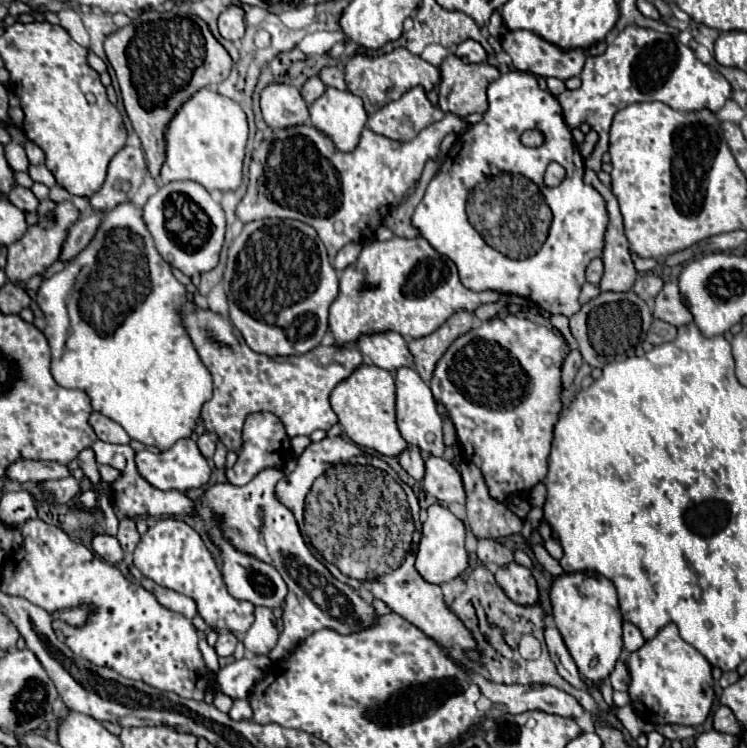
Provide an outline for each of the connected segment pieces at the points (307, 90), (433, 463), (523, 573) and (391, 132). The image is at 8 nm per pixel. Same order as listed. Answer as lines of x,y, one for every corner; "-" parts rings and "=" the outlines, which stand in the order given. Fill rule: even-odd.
313,76
313,78
309,78
309,80
303,84
301,96
303,96
303,100
305,100
307,104
313,104
313,102
323,94
323,90
325,90
323,82
319,82
319,78
=
429,456
425,460
423,488
431,496
435,496
441,504
451,504
451,502
465,504
465,490
463,490
461,474
445,458
=
517,562
501,566
495,572
495,580
515,604
521,604
521,606
537,604
537,600
539,600
537,582
535,582
531,570
519,566
=
415,86
407,90
399,100
393,100
381,110
369,114
367,126
391,140
409,142
429,124
443,120
443,116
445,112
431,104
423,86

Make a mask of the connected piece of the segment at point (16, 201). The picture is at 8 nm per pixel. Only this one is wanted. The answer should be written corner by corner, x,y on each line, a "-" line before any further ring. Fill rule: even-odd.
13,186
11,192
7,194
7,200
23,212
35,212
37,204
39,204
35,194
29,188
23,188
23,186

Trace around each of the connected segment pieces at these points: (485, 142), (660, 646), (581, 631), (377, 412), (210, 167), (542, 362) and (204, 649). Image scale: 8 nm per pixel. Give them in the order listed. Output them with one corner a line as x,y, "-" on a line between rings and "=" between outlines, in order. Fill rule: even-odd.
507,72
501,74
501,78
497,78
489,90
489,108
483,116
481,122
471,124
463,134
457,136
457,142
453,144
453,150
449,154
455,156
447,156
443,160
441,170
435,174
435,178
429,182
423,200
419,202
419,206
413,212
411,224
421,232
421,236
443,256
451,258
457,264
461,282
469,288
469,290
495,290
501,294
517,294
523,296
531,302
535,302
537,306
541,306
543,310
551,312
551,314
565,314
565,316
573,316
575,312
579,312
579,292
581,286
585,282
585,268
587,264
603,254
603,230
607,226
607,210
605,210
605,202
599,196
599,192
591,186
587,186
583,182
583,172
585,172
585,164
583,164
583,156
579,152
579,148
573,142
571,136
571,128
563,122
563,114
561,114
561,106
559,102
553,98
551,92
541,90
537,84
537,78
533,74
527,72
-
525,130
539,130
545,138
545,142
539,148
527,148
521,144
521,134
-
549,162
559,162
565,170
567,170
567,178
555,186
555,188
547,188
543,184
543,174
545,168
549,166
-
499,172
511,172
511,174
523,174
529,180
533,180
541,194
545,196
545,202
549,204
551,212
553,212
553,222
549,228
549,236
545,240
545,244
541,246
541,250
525,260
511,260
507,256
503,256
501,252
497,252
495,248
491,248
489,244
485,244
485,240
479,236
479,232
469,224
467,220
467,212
465,212
465,202
467,202
467,194
487,176
499,174
=
673,622
663,626
655,638
627,656
629,668
629,698
639,718
649,724
681,724
701,726
711,712
715,700
713,666
703,654
687,644
=
563,572
561,576
555,576
549,598
553,606
555,624
583,678
593,680
597,684
603,678
609,678
617,658
623,652
623,640
621,640
623,618
619,612
617,590
613,582
595,572
571,572
571,574
-
593,658
597,658
595,668
591,668
=
361,364
351,376
333,388
329,400
343,432
355,444
377,450
385,456
399,456
407,448
407,442
401,438
395,424
395,380
389,370
375,364
=
209,88
197,90
167,124
167,152
159,178
163,184
173,180
193,180
211,190
235,190
241,184
241,170
247,144
247,118
237,102
211,92
=
519,312
503,318
491,318
461,334
441,356
431,378
435,402
443,404
447,418
457,430
457,440
463,448
463,460
481,468
489,496
503,502
509,496
527,496
531,488
545,480
551,452
553,428
563,410
561,364
569,344
563,334
540,314
=
203,634
201,636
204,636
204,639
200,637
198,645
202,653
205,665
210,672
217,673
220,670
218,656
214,648
209,646
207,643
205,635

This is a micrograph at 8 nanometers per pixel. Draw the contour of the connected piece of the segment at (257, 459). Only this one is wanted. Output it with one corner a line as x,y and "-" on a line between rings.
259,412
259,414
251,414
245,422
243,428
243,448
239,452
239,460
231,470
227,472
227,480
235,482
237,486
247,484
259,470
267,468
267,466
285,466
285,458
291,456
291,448
289,448
289,436
283,430
283,424
279,422
279,418
275,418
273,414
267,412

